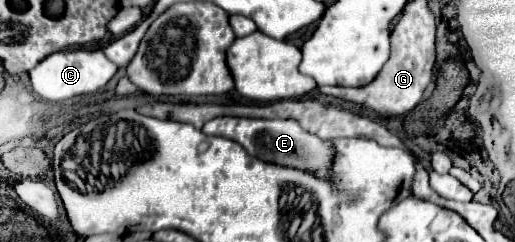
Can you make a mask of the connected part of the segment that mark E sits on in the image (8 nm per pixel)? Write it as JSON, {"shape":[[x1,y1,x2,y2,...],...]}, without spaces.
{"shape":[[221,116,213,118,203,126,203,132,209,136,223,136,239,142,249,156,287,166,287,168,303,168,303,172,317,174,323,180,329,180,329,164,333,164,333,144,331,140,321,140,311,132,305,132,301,124,295,120,257,120,257,118,233,118]]}

